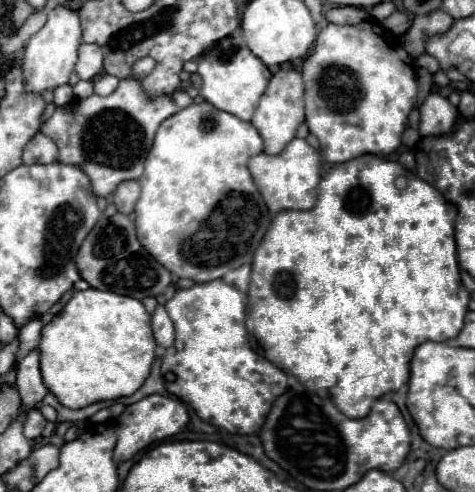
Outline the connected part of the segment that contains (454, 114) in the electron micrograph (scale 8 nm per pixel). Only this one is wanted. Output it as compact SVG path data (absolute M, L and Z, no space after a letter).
M430 93L422 107L420 107L420 135L422 137L438 137L442 133L450 133L458 121L458 109L450 105L448 99L444 99L438 93Z

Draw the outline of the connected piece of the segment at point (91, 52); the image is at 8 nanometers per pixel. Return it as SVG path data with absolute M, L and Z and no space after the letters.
M82 43L78 47L76 73L80 79L94 79L102 71L102 49L98 45Z

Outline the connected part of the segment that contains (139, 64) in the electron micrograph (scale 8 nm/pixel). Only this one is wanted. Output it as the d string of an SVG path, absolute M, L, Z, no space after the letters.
M142 57L142 59L138 59L132 65L132 75L138 77L138 79L142 79L142 77L146 77L154 69L154 65L156 65L156 61L152 57Z

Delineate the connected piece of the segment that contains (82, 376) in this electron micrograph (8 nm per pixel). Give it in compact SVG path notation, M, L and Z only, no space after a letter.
M90 287L86 291L74 291L62 311L54 315L48 325L42 327L38 351L44 385L56 395L56 399L64 407L82 409L96 401L114 401L138 391L150 373L156 341L150 327L150 315L138 299Z

